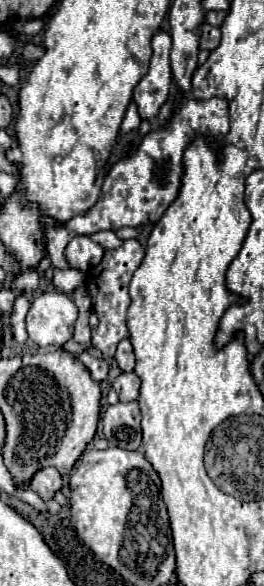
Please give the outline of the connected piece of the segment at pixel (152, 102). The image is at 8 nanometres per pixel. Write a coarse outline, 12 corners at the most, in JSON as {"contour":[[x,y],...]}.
{"contour":[[171,36],[151,38],[151,66],[133,90],[139,114],[153,120],[171,94]]}

